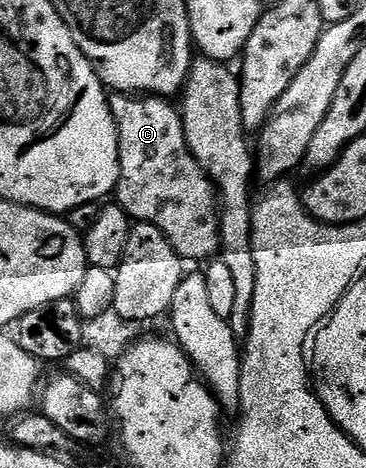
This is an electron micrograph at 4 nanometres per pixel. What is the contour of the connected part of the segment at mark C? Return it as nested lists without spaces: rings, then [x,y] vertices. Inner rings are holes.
[[[117,92],[111,93],[108,101],[118,129],[120,176],[116,191],[117,205],[125,208],[134,222],[147,222],[160,228],[168,244],[172,244],[172,248],[183,260],[190,261],[191,258],[194,262],[205,263],[213,259],[220,250],[218,191],[214,189],[214,182],[207,176],[206,170],[200,168],[200,164],[196,164],[188,148],[179,107],[173,101],[157,96],[131,96]]]

